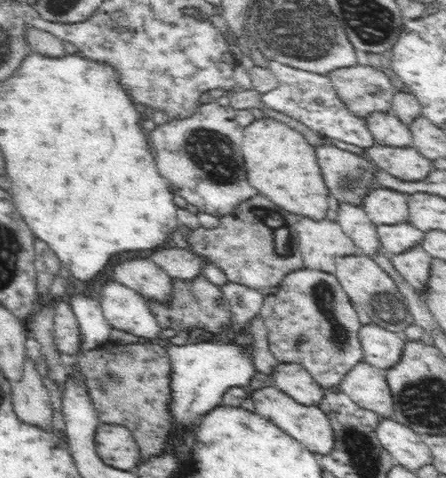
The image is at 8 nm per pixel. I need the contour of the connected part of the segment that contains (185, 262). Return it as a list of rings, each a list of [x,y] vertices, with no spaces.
[[[163,248],[154,249],[150,254],[156,265],[166,271],[172,279],[184,279],[189,281],[197,274],[202,273],[206,261],[189,249]]]

